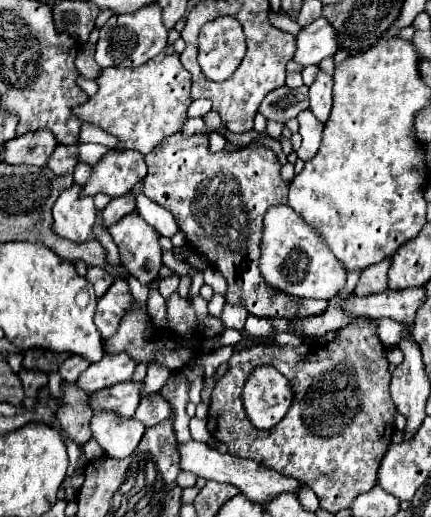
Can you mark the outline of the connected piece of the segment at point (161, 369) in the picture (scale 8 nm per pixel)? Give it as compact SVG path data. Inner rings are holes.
M152 364L147 369L147 375L144 379L144 387L141 393L141 399L151 393L160 391L160 388L165 384L171 372L164 366Z

